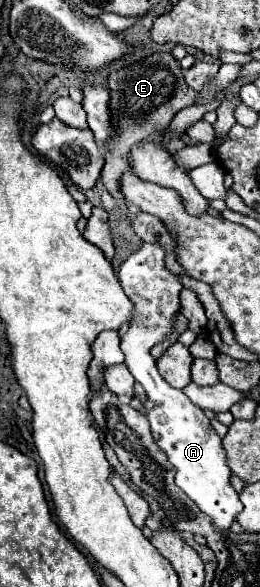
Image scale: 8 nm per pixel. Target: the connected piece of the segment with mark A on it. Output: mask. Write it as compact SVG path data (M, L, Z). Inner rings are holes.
M144 243L138 251L134 251L118 271L118 281L124 293L134 301L136 321L122 337L122 353L124 365L130 369L132 377L144 387L150 401L156 405L146 413L150 421L150 429L156 445L166 453L168 461L176 469L176 485L212 519L214 527L220 531L228 531L234 523L236 515L242 509L238 493L230 485L230 467L226 463L226 451L222 447L222 439L212 429L204 411L194 405L180 389L170 387L156 369L154 357L150 357L150 349L162 341L174 327L174 315L180 311L180 291L182 283L176 275L172 275L164 265L164 251L158 245Z

